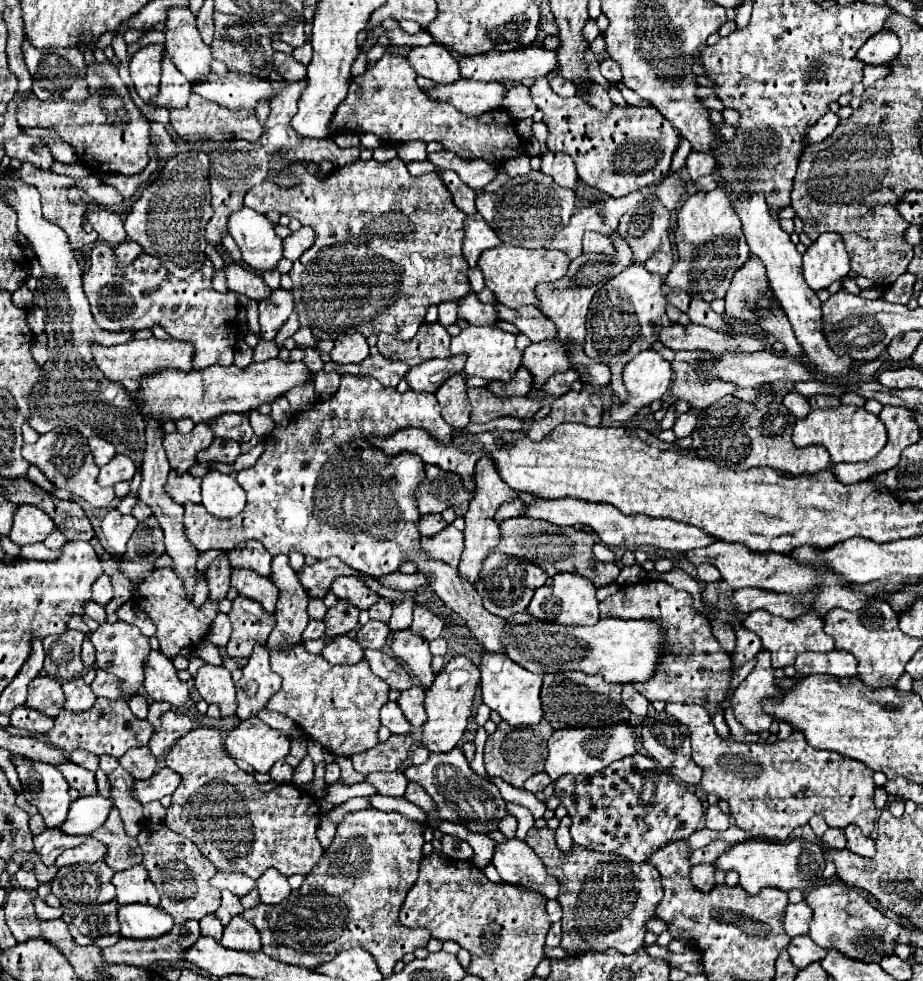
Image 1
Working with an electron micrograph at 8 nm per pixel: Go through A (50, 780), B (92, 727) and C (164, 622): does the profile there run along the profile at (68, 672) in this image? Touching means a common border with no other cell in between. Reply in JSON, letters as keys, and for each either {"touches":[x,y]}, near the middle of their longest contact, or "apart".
{"A":"apart","B":"apart","C":"apart"}

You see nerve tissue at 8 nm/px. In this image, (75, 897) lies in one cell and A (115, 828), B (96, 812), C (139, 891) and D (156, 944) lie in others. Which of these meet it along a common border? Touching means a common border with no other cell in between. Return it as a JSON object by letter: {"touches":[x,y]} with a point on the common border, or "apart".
{"A":{"touches":[109,865]},"B":"apart","C":{"touches":[113,885]},"D":"apart"}

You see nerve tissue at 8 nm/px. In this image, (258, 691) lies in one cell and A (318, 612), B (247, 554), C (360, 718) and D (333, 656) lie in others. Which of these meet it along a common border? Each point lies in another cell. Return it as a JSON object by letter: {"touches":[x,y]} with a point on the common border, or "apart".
{"A":"apart","B":"apart","C":{"touches":[278,675]},"D":"apart"}

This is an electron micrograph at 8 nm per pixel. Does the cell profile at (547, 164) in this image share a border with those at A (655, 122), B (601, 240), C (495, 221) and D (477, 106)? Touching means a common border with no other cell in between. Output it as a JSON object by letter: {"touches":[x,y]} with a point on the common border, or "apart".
{"A":{"touches":[570,157]},"B":"apart","C":{"touches":[555,181]},"D":"apart"}

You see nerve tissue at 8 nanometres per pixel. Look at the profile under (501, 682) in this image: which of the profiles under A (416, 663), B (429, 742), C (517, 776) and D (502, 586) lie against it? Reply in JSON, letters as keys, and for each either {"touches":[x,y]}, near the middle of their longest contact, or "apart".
{"A":"apart","B":{"touches":[479,673]},"C":{"touches":[521,725]},"D":"apart"}

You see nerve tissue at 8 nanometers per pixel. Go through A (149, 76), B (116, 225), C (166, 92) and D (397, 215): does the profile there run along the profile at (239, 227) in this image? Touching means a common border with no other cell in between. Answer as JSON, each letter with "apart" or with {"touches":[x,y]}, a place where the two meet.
{"A":"apart","B":"apart","C":"apart","D":{"touches":[255,210]}}

